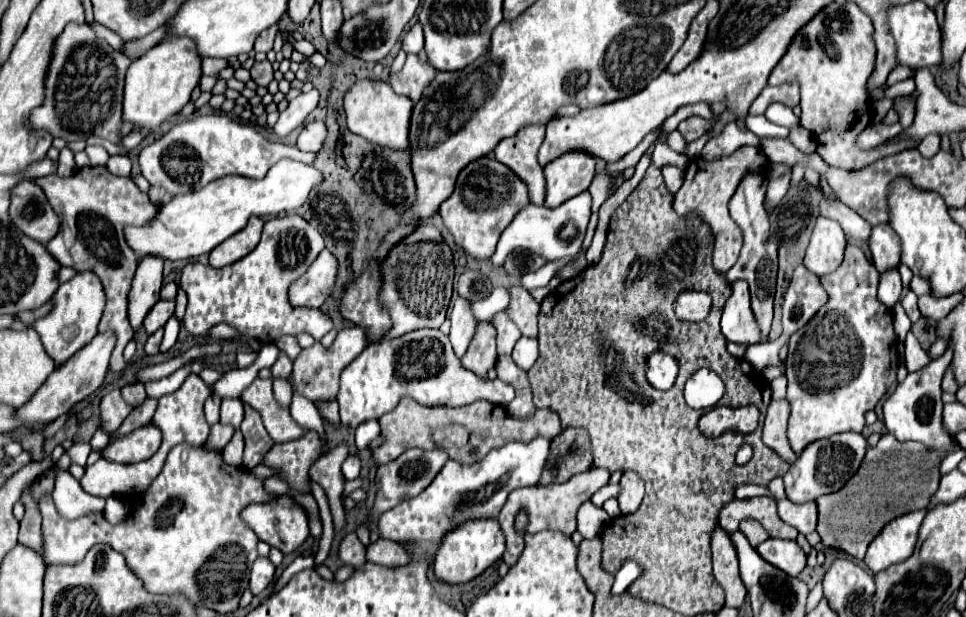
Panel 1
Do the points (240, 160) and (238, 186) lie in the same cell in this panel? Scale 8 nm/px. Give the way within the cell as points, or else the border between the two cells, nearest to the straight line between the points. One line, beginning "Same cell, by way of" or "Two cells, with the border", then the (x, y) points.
Two cells, with the border (199, 191), (208, 183), (228, 175), (241, 175), (250, 179), (262, 180), (269, 171), (269, 168), (280, 161), (280, 159)

